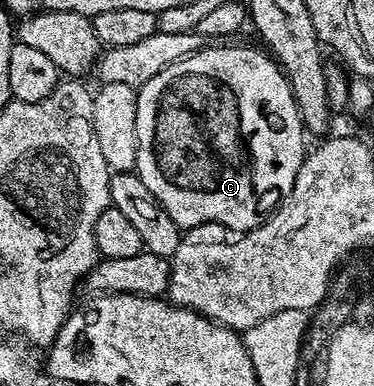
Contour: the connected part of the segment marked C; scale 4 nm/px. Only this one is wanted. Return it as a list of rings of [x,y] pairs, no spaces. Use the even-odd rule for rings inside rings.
[[[209,44],[173,61],[159,72],[159,76],[151,76],[151,80],[137,90],[135,173],[178,228],[217,222],[241,232],[254,221],[257,201],[264,194],[278,190],[278,195],[284,196],[291,192],[307,153],[307,134],[284,70],[268,53],[265,54],[249,46]]]

